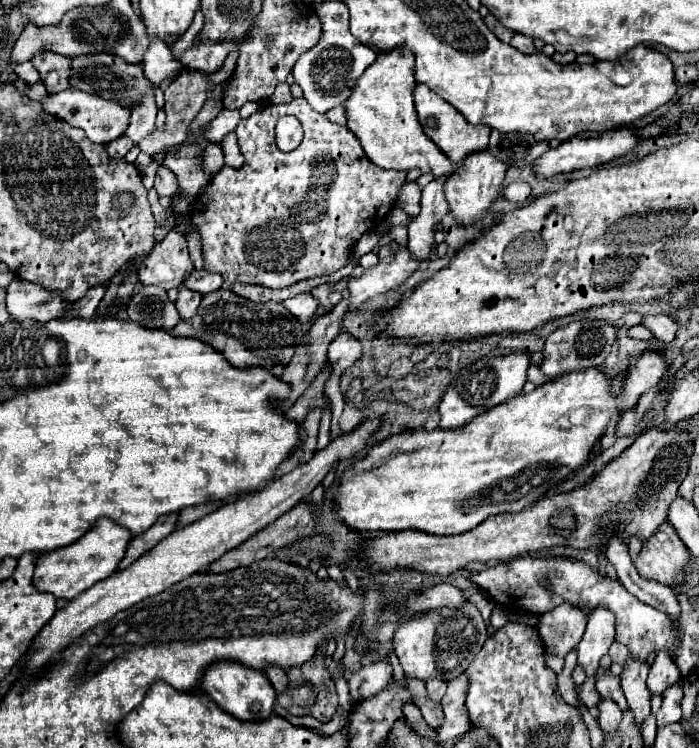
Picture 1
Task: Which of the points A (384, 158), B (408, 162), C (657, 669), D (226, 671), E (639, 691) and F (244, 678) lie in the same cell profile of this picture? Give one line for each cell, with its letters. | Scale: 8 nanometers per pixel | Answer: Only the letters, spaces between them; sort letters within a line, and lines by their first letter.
A B
C
D F
E

